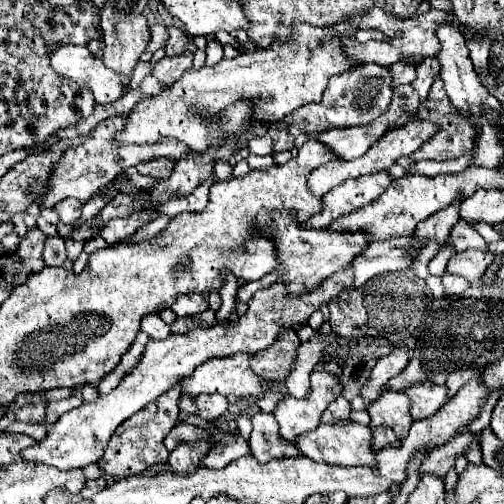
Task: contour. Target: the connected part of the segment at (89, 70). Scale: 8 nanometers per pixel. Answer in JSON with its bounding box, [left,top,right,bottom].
[47,44,121,104]

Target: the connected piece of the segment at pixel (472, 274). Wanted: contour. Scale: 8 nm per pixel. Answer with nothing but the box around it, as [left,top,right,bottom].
[447,250,495,282]

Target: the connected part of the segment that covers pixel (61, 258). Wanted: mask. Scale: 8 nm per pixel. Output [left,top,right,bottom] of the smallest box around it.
[43,236,67,266]

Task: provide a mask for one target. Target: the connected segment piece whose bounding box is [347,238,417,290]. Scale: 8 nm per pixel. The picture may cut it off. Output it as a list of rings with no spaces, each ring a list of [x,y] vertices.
[[[391,238],[389,242],[369,242],[351,262],[353,266],[353,282],[347,286],[347,290],[355,290],[363,286],[373,276],[379,276],[383,272],[401,272],[411,266],[417,252],[409,256],[409,260],[403,256],[409,252],[411,238]]]

